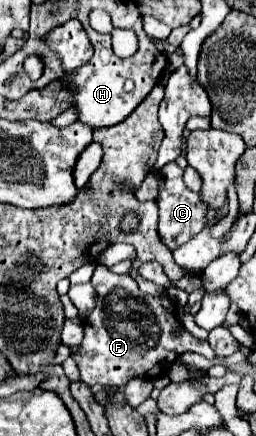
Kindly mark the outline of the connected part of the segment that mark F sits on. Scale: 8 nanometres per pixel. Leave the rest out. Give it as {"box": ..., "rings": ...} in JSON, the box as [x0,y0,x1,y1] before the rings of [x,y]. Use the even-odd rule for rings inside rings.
{"box":[74,265,216,387],"rings":[[[96,265],[90,283],[98,293],[98,303],[84,321],[80,353],[74,353],[84,383],[106,387],[126,385],[130,377],[160,377],[184,351],[196,351],[208,359],[216,357],[208,341],[200,341],[188,331],[182,331],[182,337],[172,337],[172,331],[180,325],[176,305],[168,297],[142,293],[130,275],[112,273],[106,265]]]}

